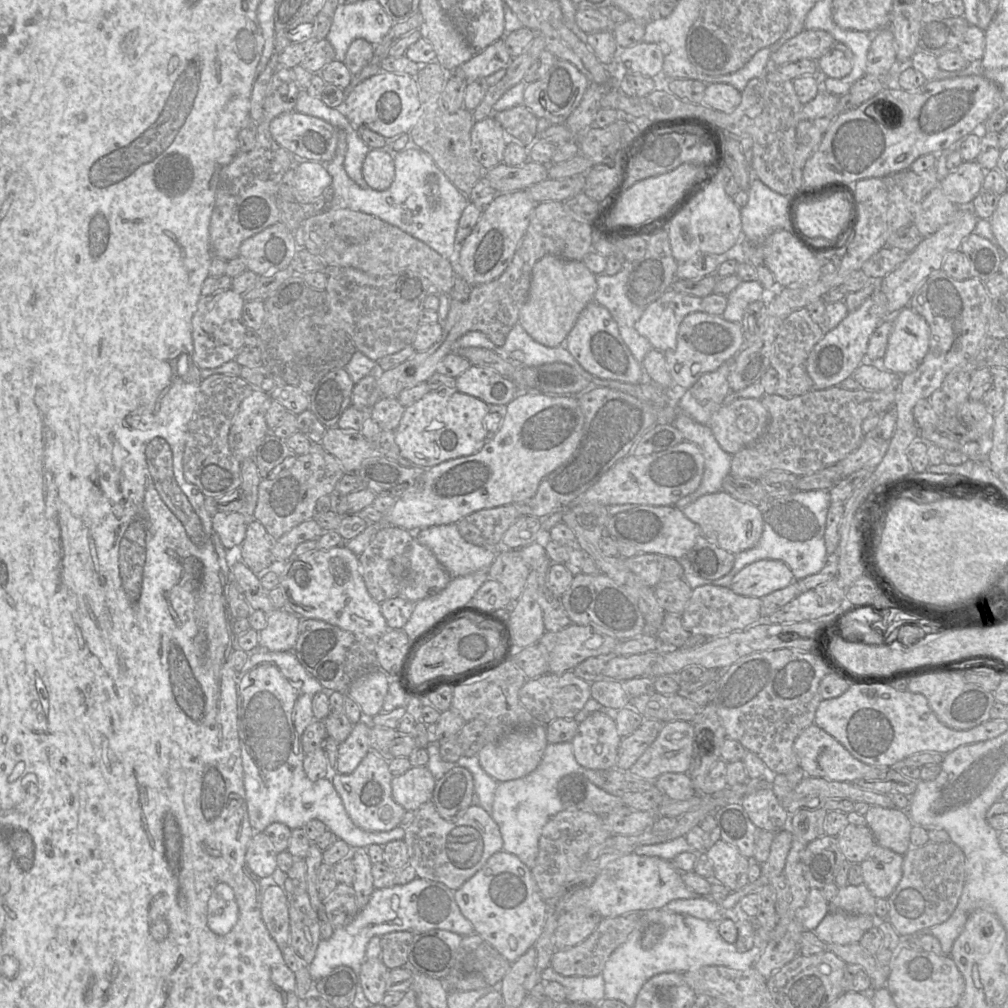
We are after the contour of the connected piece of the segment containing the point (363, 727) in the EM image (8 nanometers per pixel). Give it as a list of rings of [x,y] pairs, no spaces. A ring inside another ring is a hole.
[[[360,721],[353,725],[350,735],[339,744],[335,771],[350,774],[360,764],[370,748],[370,721]]]

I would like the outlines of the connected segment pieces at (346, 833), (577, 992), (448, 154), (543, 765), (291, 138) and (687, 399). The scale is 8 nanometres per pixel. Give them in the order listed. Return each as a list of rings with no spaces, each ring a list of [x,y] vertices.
[[[256,649],[249,653],[249,657],[241,672],[238,674],[238,733],[240,738],[240,748],[243,766],[243,785],[245,790],[245,798],[247,804],[248,817],[251,827],[255,832],[263,832],[265,828],[274,822],[280,822],[288,826],[291,830],[304,827],[310,820],[319,819],[326,825],[327,829],[331,830],[336,836],[348,843],[351,848],[367,848],[371,844],[379,844],[384,846],[393,840],[403,840],[405,829],[402,826],[397,826],[388,831],[371,832],[365,831],[356,826],[348,816],[343,802],[337,793],[330,778],[323,778],[317,781],[311,781],[304,772],[303,760],[306,753],[302,747],[302,735],[307,726],[315,720],[312,711],[312,700],[316,693],[322,691],[334,691],[325,689],[320,682],[312,676],[299,662],[293,651],[272,652],[263,649]]]
[[[548,966],[541,973],[541,980],[560,983],[565,988],[566,1001],[571,1003],[599,1005],[605,999],[602,974],[594,977],[562,976]]]
[[[435,59],[414,77],[418,86],[420,112],[409,133],[414,146],[429,154],[454,186],[468,195],[484,175],[485,168],[471,148],[471,130],[475,123],[472,112],[462,107],[455,113],[448,113],[439,106],[439,98],[452,75],[452,70],[442,67]]]
[[[571,742],[556,744],[548,743],[543,757],[534,771],[522,778],[502,781],[497,784],[494,794],[491,816],[499,827],[503,839],[503,850],[516,855],[531,870],[535,866],[538,856],[539,838],[543,827],[550,820],[550,818],[563,810],[563,806],[557,795],[558,781],[563,776],[566,776],[568,774],[581,774],[594,785],[605,790],[609,794],[620,797],[624,792],[630,792],[619,790],[612,784],[608,783],[605,778],[605,772],[606,771],[591,770],[582,767],[574,757]]]
[[[284,112],[270,122],[272,138],[283,148],[292,152],[298,160],[330,162],[338,145],[338,129],[321,118],[297,112]]]
[[[726,361],[715,371],[702,375],[689,389],[681,390],[677,397],[678,410],[707,425],[730,392],[729,371],[730,361]]]

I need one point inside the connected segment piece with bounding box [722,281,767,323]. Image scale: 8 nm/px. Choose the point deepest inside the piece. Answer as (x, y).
(747, 292)

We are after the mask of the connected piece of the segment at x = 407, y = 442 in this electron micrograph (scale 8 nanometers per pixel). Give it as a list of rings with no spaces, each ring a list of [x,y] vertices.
[[[441,387],[430,391],[405,408],[395,430],[400,456],[418,467],[431,468],[447,460],[476,454],[487,442],[484,419],[489,413],[485,402],[456,389]]]

